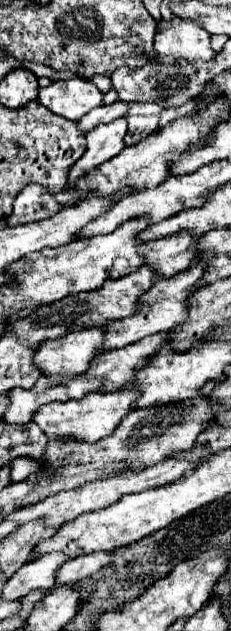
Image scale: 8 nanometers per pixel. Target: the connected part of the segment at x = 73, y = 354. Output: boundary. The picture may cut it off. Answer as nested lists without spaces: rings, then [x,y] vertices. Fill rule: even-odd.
[[[85,328],[69,332],[63,338],[47,340],[35,350],[33,364],[49,378],[51,386],[63,384],[75,374],[79,376],[89,370],[91,358],[99,354],[103,334],[101,328]]]

